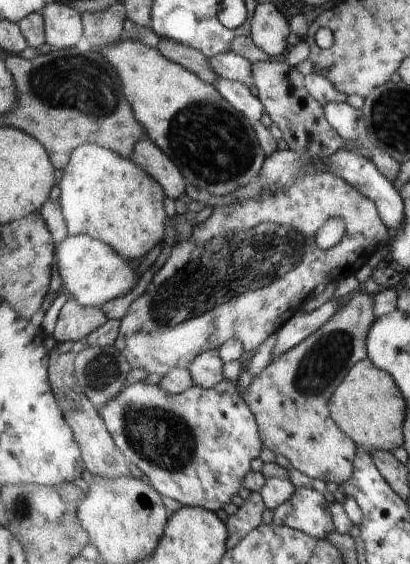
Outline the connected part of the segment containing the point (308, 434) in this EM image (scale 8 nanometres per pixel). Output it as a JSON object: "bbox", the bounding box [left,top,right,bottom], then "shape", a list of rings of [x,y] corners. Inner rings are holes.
{"bbox":[243,288,376,485],"shape":[[[362,288],[343,300],[341,307],[317,331],[289,351],[273,357],[249,389],[243,391],[260,424],[265,447],[283,455],[290,465],[310,478],[342,485],[351,478],[356,451],[352,439],[337,427],[328,408],[329,398],[349,370],[368,357],[367,339],[376,323],[373,299]]]}

